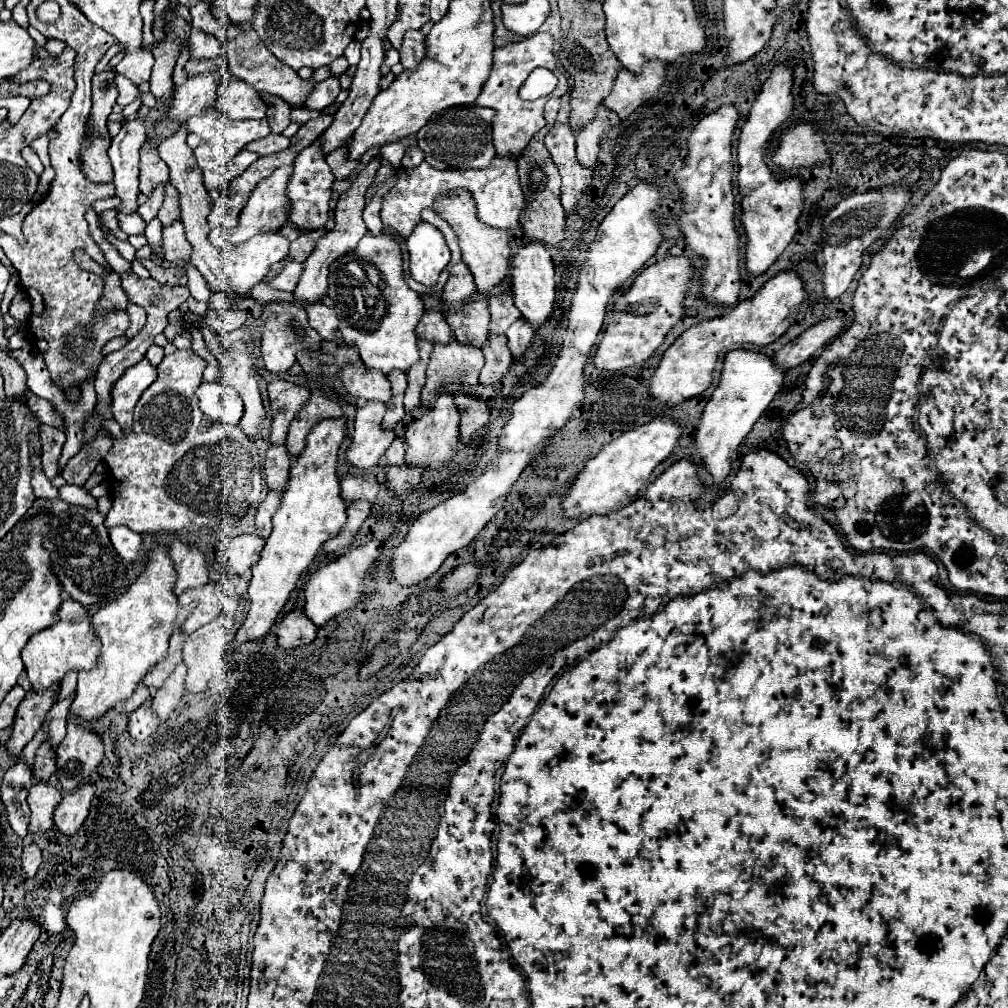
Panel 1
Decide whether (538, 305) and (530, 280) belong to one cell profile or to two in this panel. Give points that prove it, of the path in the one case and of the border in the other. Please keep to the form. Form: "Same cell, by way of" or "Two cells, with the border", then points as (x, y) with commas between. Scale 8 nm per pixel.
Same cell, by way of (537, 304)

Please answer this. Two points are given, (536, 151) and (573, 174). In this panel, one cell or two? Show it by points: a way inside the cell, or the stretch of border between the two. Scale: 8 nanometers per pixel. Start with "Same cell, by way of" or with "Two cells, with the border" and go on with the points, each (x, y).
Two cells, with the border (561, 98), (556, 122), (552, 125), (550, 131), (546, 133), (544, 141), (552, 161), (561, 175), (561, 204), (567, 214)

